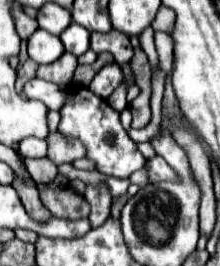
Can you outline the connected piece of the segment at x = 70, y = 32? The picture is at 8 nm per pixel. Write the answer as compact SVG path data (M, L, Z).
M70 24L60 34L60 40L62 40L66 52L70 52L74 56L82 56L90 48L90 32L86 32L86 28L82 28L80 24Z

